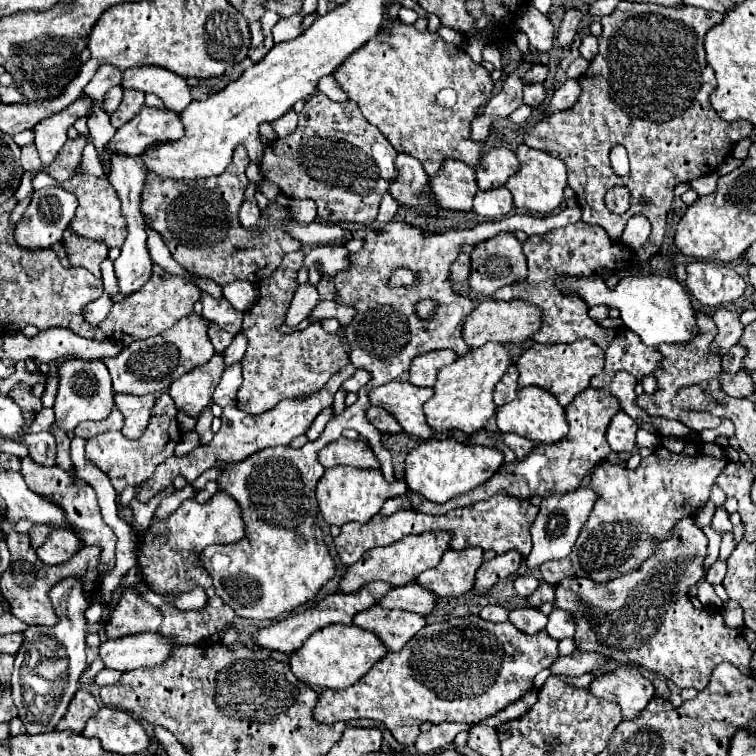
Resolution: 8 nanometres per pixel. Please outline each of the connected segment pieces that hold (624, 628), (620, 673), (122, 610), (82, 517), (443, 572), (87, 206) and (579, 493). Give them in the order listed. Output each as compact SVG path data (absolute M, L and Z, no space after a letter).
M684 517L676 527L674 535L660 543L660 551L628 575L612 579L606 585L588 577L562 579L556 585L554 605L572 615L576 623L576 645L584 647L584 643L596 635L604 635L602 645L606 645L608 635L608 649L604 647L604 651L608 651L608 655L612 653L614 661L660 673L680 689L692 687L702 691L714 667L722 661L734 663L748 675L752 649L744 641L740 629L732 629L724 623L720 611L696 609L690 603L690 587L704 575L702 561L706 557L708 537L692 517Z
M618 669L604 677L594 677L588 693L618 703L622 717L634 719L654 697L654 685L638 669Z
M132 589L124 591L118 605L104 627L106 639L118 639L126 635L136 635L144 631L158 631L162 623L162 613L150 603L142 601Z
M22 457L20 459L20 473L24 475L24 481L28 481L28 485L36 493L40 493L40 495L60 503L60 507L64 507L68 523L74 525L76 531L80 531L78 535L86 541L86 545L98 545L100 547L98 573L100 573L100 577L108 575L108 571L112 571L114 561L116 561L114 551L116 551L117 540L114 531L106 523L102 523L98 497L96 497L94 489L88 483L84 483L82 479L76 479L72 473L62 471L60 467L38 467L30 457Z
M480 547L462 551L448 549L438 567L420 573L416 583L434 595L440 595L440 599L460 597L472 589L474 573L482 565L482 553L484 551Z
M74 175L72 179L64 181L62 187L78 197L78 209L70 223L70 227L88 239L104 241L108 247L122 247L126 239L126 223L120 215L120 201L116 197L116 191L108 183L108 179L98 179L92 175Z
M578 487L576 491L570 491L566 495L558 495L558 493L544 495L542 505L540 505L540 513L530 527L534 547L532 547L530 555L524 559L526 569L536 569L544 561L550 561L550 559L568 557L576 539L578 539L578 533L580 533L582 525L586 523L590 511L592 511L594 501L596 501L596 493L590 487Z

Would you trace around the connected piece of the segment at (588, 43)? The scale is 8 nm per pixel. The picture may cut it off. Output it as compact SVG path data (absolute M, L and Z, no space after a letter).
M592 33L586 35L584 41L580 43L578 51L580 51L580 55L582 55L584 59L588 59L588 61L590 61L592 57L596 57L596 53L598 53L598 37L594 37Z

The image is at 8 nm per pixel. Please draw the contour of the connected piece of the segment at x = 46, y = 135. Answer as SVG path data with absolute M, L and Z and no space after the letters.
M80 97L72 105L68 105L64 111L36 123L34 145L40 151L42 163L50 163L56 157L60 147L66 143L68 127L74 125L78 117L88 117L88 113L90 111L86 111L86 99Z

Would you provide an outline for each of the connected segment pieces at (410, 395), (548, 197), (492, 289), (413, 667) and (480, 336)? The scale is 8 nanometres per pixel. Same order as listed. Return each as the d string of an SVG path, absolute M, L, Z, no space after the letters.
M390 381L370 391L370 401L376 407L390 411L402 429L420 439L434 439L436 431L424 419L424 403L434 395L434 389L420 389L408 381Z
M518 145L518 159L520 159L520 171L516 175L512 175L512 179L508 179L506 187L512 191L514 197L514 205L520 209L530 209L530 211L538 211L538 213L548 213L552 209L556 209L562 199L564 199L564 187L566 187L566 167L564 161L548 155L546 151L540 149L532 149L528 145Z
M498 233L496 237L474 245L470 259L472 259L472 275L468 279L468 285L476 297L492 297L500 287L524 281L528 275L522 243L512 233Z
M464 615L444 623L426 625L420 633L416 633L402 651L388 653L360 683L344 689L332 691L324 689L320 693L314 717L318 723L332 725L336 721L350 721L350 719L374 719L386 725L386 729L394 735L394 739L406 747L416 743L420 733L420 725L430 723L468 723L476 725L484 719L496 715L510 703L522 699L534 685L534 677L542 671L552 667L558 657L558 641L552 639L544 629L534 635L524 635L516 631L512 623L488 623L478 615Z
M486 299L474 307L474 311L466 317L462 325L462 339L468 343L470 349L482 347L488 341L500 341L500 343L524 343L532 333L540 329L540 311L534 307L534 303L526 301L498 301L498 299Z

